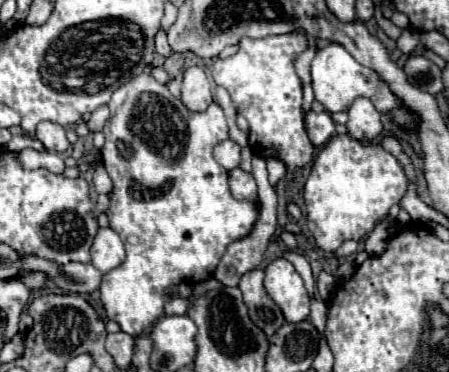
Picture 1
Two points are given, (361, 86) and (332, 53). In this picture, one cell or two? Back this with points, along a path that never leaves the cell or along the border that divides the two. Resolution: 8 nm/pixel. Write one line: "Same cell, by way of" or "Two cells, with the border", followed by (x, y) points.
Same cell, by way of (348, 69)

